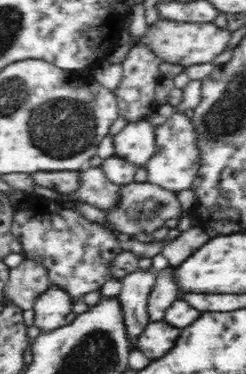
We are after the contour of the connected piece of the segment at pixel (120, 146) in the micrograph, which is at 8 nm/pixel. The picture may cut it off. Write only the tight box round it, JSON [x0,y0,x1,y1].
[111,118,155,167]

